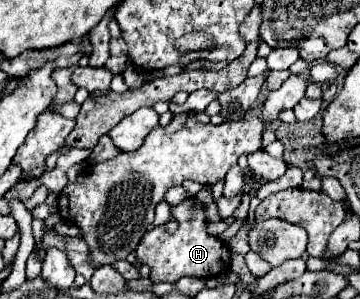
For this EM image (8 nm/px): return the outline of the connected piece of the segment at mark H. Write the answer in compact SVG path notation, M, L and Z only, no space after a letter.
M183 199L181 203L171 207L171 219L179 221L179 229L169 233L165 225L153 227L137 245L137 259L151 267L153 283L175 283L181 277L219 277L221 271L225 273L231 263L231 253L227 243L207 233L207 217L205 205L197 199Z

